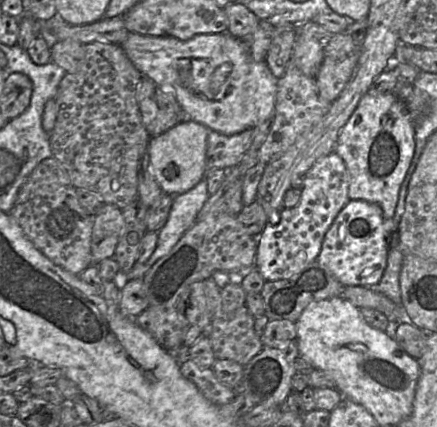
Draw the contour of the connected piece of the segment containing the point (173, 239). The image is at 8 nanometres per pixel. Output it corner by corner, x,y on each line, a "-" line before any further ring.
207,179
201,180
186,193
174,196
168,219
163,228
158,231
157,245
149,260
144,264
136,262
122,279
117,280
127,282
132,279
143,279
153,264
168,254
196,222
197,216
209,196

